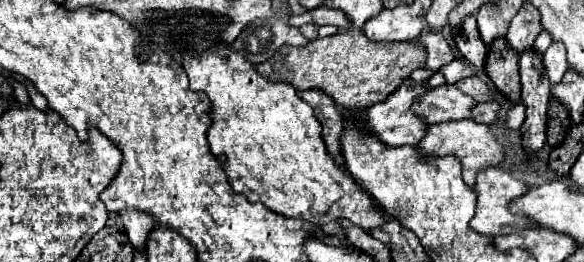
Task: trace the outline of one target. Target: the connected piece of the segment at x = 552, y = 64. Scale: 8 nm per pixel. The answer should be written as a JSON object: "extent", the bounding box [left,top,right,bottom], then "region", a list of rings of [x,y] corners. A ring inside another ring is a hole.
{"extent":[544,43,568,85],"region":[[[552,43],[548,47],[548,51],[544,53],[544,65],[546,65],[546,73],[550,77],[550,83],[552,85],[560,83],[562,75],[568,71],[568,67],[566,67],[566,49],[562,47],[562,43]]]}

